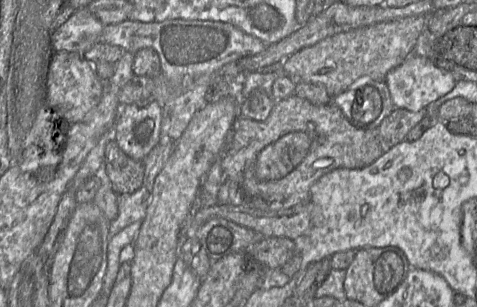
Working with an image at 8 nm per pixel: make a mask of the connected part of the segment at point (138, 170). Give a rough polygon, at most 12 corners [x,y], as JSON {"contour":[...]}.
{"contour":[[116,141],[105,149],[106,172],[117,194],[143,184],[144,166]]}

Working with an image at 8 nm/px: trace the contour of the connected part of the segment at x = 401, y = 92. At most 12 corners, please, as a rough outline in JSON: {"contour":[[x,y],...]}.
{"contour":[[416,53],[385,82],[394,106],[426,109],[451,92],[451,72]]}

